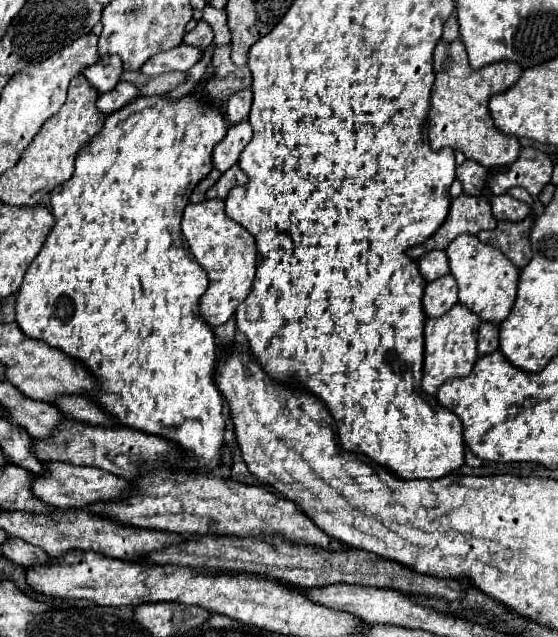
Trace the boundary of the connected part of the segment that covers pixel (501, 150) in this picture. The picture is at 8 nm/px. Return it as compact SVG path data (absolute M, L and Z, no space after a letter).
M439 41L433 53L433 67L435 85L431 93L431 111L427 117L431 149L439 151L443 147L451 147L453 151L461 151L467 159L473 159L487 169L515 163L521 153L519 139L515 135L505 135L495 127L489 113L489 99L491 95L511 89L523 73L521 67L517 63L493 63L475 71L469 67L461 41Z

